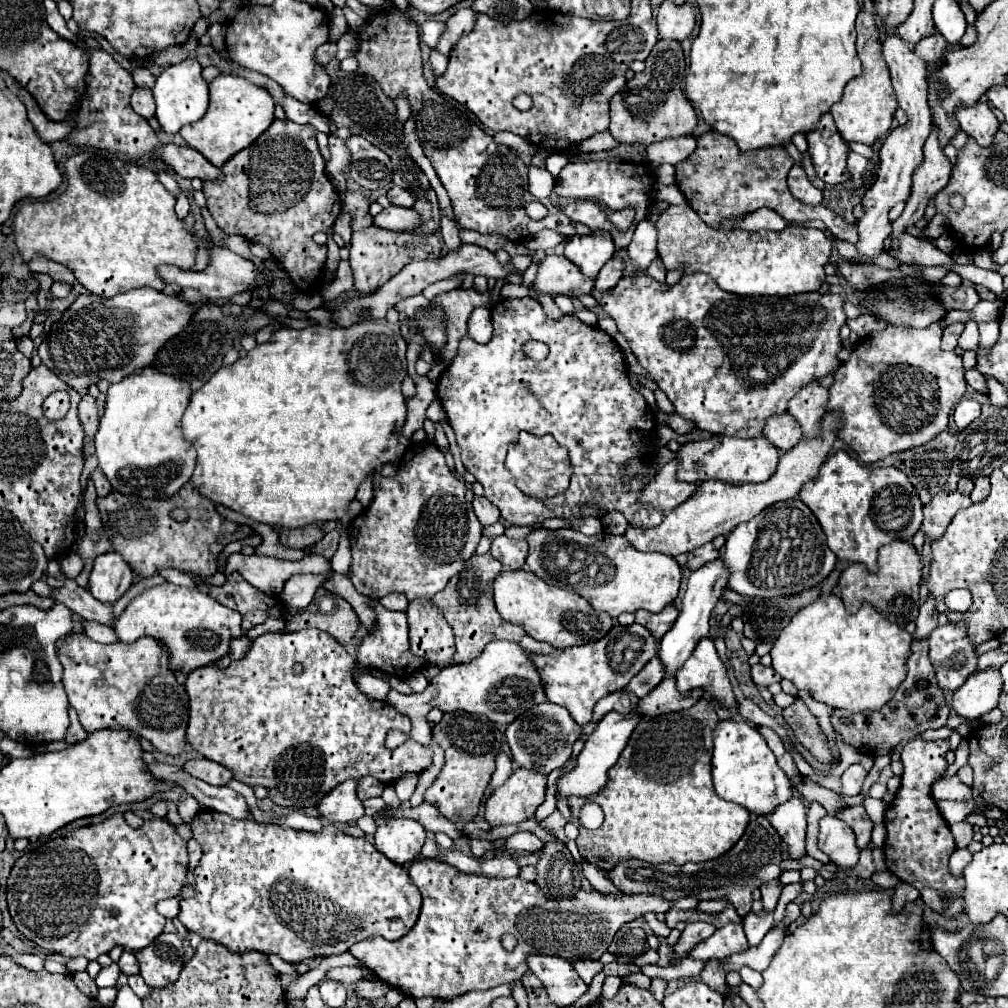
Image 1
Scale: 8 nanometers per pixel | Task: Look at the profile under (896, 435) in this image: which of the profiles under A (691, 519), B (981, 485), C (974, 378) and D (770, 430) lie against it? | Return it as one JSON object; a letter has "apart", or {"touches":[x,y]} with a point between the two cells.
{"A":{"touches":[838,420]},"B":"apart","C":{"touches":[964,377]},"D":"apart"}

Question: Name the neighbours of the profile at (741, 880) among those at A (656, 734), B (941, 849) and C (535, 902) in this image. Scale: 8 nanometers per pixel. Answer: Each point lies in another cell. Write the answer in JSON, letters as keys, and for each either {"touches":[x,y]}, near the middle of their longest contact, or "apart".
{"A":{"touches":[687,861]},"B":"apart","C":{"touches":[648,895]}}

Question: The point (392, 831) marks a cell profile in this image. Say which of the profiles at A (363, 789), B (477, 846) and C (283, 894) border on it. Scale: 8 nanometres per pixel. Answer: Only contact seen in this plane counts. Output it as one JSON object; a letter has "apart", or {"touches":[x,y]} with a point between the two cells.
{"A":"apart","B":"apart","C":{"touches":[388,857]}}

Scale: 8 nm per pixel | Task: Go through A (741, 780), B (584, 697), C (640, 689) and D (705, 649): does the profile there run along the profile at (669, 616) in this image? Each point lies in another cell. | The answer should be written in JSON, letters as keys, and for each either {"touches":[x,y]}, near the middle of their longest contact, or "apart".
{"A":"apart","B":{"touches":[647,629]},"C":"apart","D":"apart"}

